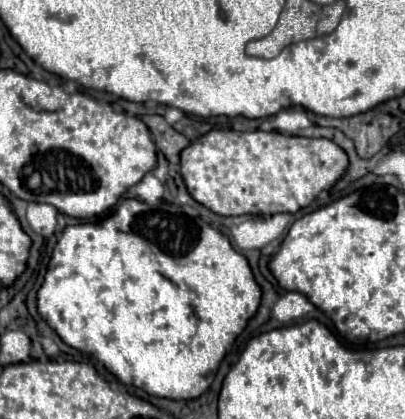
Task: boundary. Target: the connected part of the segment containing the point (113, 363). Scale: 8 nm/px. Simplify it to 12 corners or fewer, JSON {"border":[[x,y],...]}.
{"border":[[124,199],[58,239],[38,313],[196,399],[260,305],[224,233]]}

